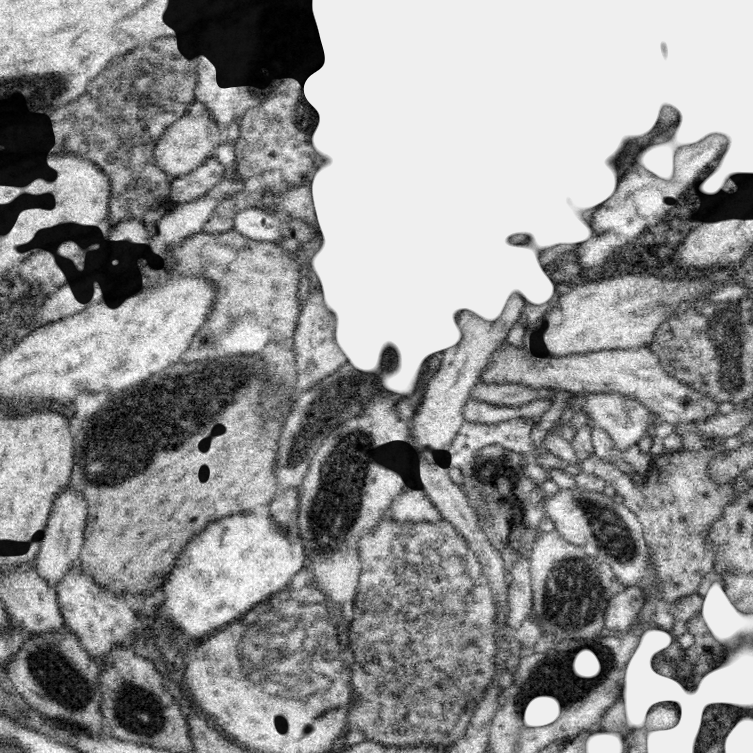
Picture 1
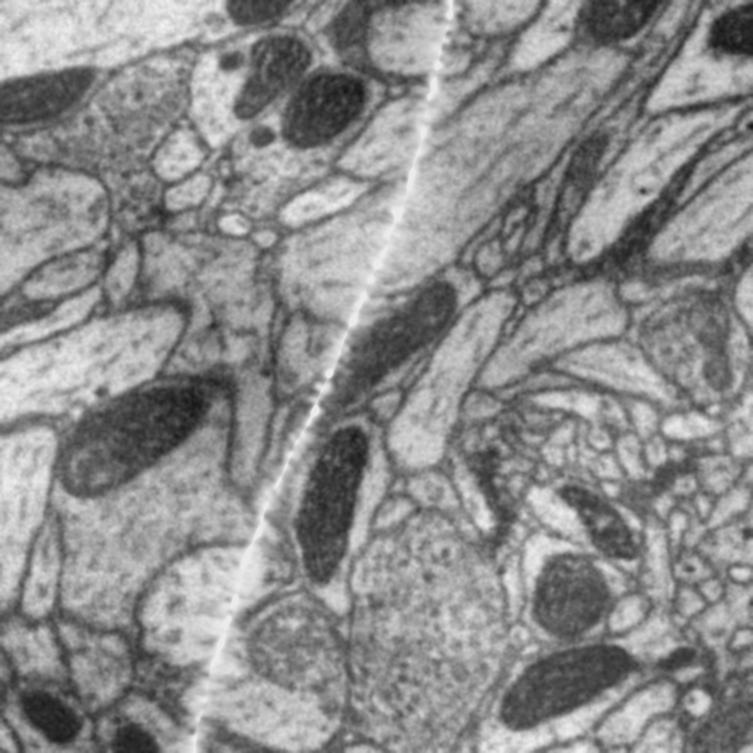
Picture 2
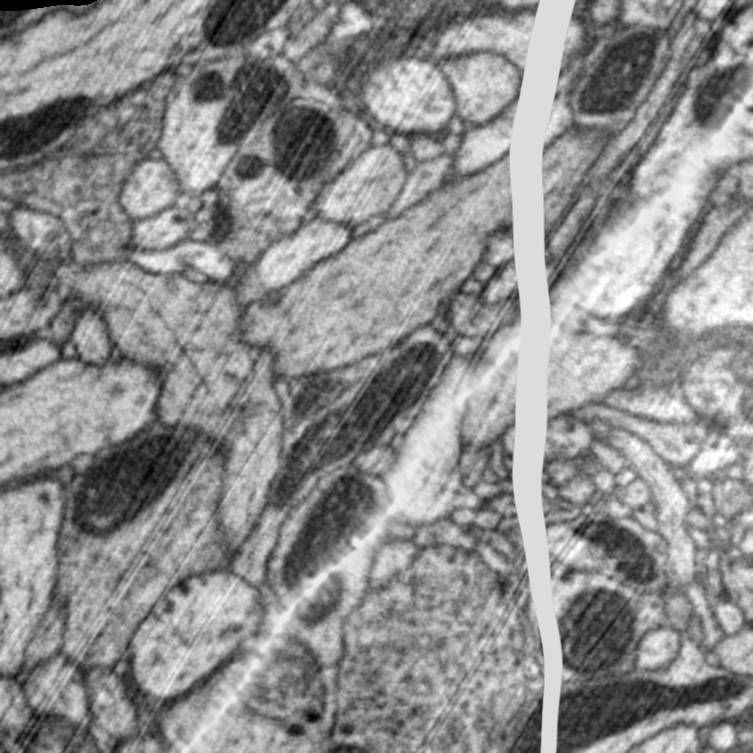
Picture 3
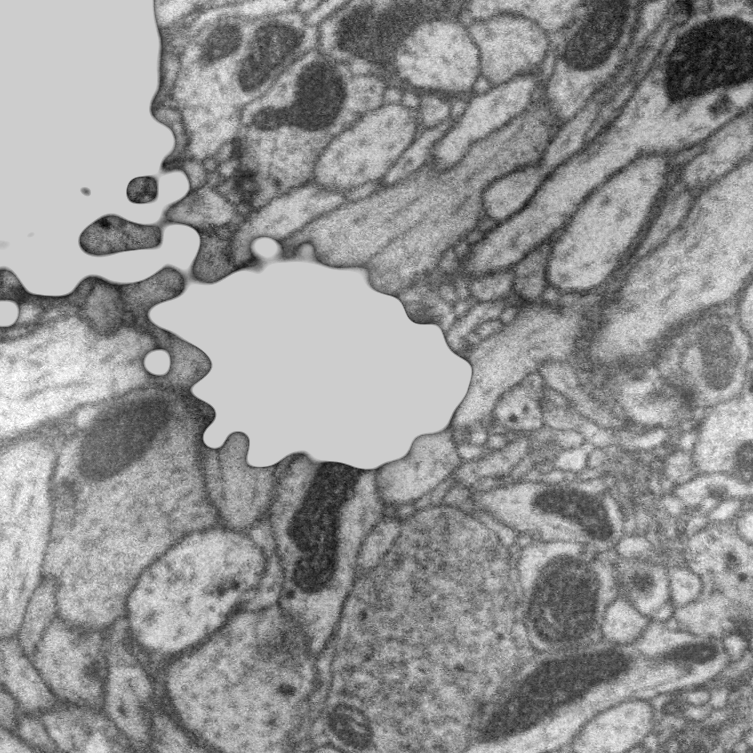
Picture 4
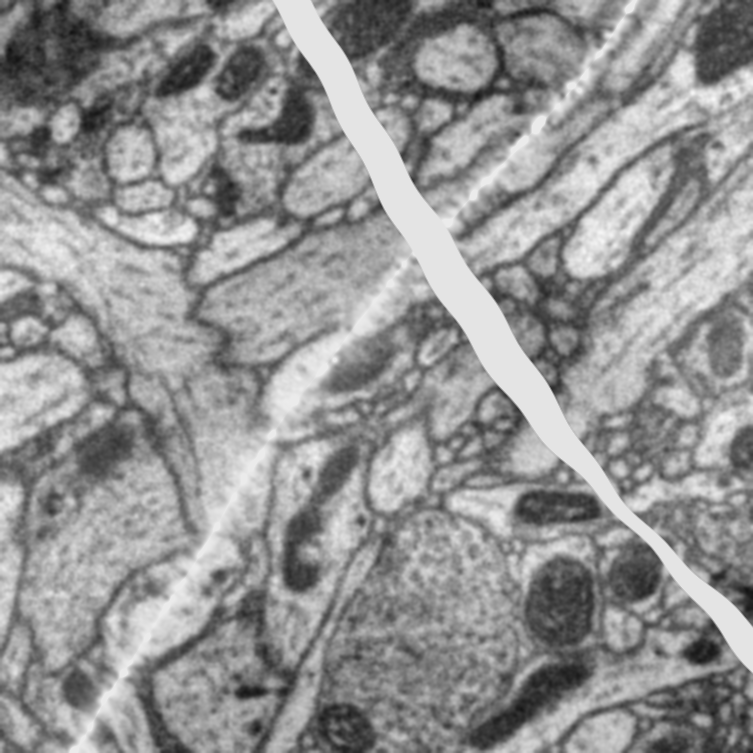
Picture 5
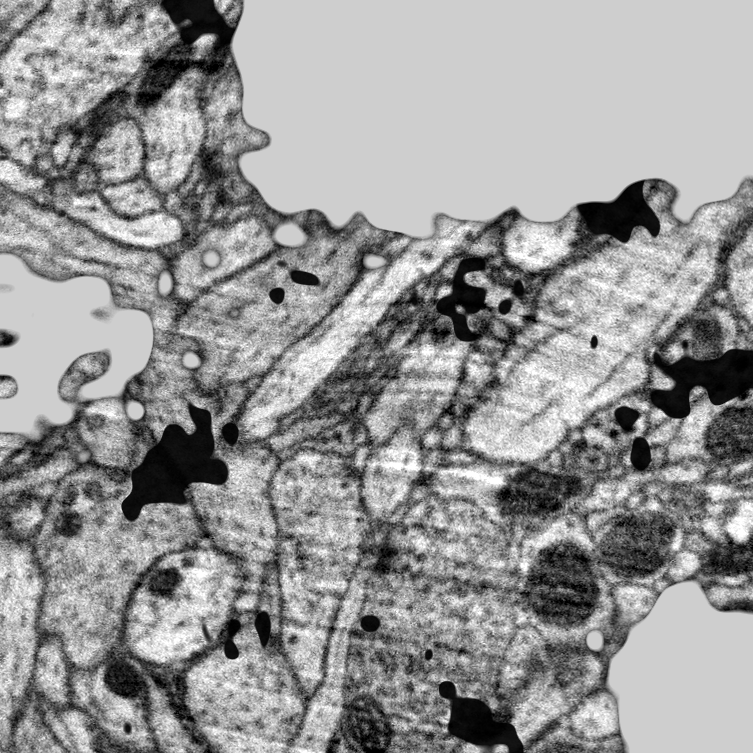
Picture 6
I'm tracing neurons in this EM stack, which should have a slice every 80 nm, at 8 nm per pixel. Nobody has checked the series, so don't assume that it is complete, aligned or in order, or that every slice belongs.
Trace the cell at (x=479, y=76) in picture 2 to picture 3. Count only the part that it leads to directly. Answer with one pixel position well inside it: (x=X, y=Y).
(x=426, y=177)

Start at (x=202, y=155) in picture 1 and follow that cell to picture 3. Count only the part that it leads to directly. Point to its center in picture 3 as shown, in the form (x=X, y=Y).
(x=150, y=188)

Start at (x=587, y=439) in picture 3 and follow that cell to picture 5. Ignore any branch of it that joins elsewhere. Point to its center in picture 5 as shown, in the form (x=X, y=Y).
(x=495, y=412)

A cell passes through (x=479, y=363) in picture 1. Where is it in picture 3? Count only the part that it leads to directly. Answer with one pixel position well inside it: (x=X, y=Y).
(x=425, y=483)

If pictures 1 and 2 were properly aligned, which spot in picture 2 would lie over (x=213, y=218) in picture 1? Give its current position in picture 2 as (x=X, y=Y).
(x=207, y=223)

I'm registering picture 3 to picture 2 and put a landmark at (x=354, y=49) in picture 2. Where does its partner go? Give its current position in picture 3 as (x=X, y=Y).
(x=341, y=84)

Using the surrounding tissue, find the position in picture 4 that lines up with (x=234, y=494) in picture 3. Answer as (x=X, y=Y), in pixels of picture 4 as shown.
(x=242, y=446)

